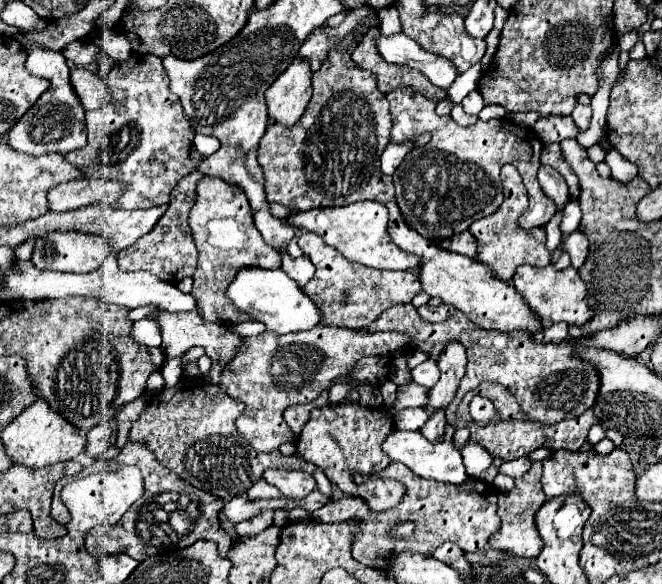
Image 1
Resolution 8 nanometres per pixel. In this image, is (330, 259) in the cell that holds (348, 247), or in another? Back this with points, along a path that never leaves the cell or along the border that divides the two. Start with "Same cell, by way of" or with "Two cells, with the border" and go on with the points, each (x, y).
Two cells, with the border (317, 235), (322, 237), (322, 240), (328, 246), (338, 250), (344, 258), (352, 262), (358, 262), (362, 266), (369, 266)

